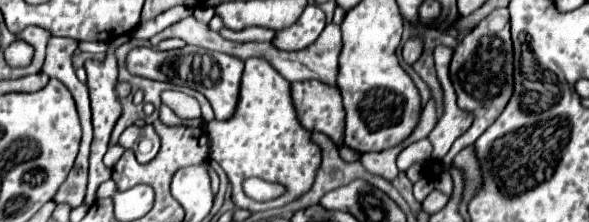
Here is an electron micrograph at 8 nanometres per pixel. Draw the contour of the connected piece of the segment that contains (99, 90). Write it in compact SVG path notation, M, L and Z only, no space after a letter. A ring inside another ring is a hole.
M106 58L102 62L87 60L84 63L84 69L87 74L86 84L88 84L88 90L90 90L92 124L94 124L94 140L92 140L90 150L90 180L88 180L88 192L86 192L86 204L92 204L96 188L110 178L110 168L102 162L102 158L104 158L104 154L108 150L110 132L112 132L116 120L122 114L122 106L120 106L120 100L118 100L118 96L114 92L116 78L118 78L118 62L114 58Z

